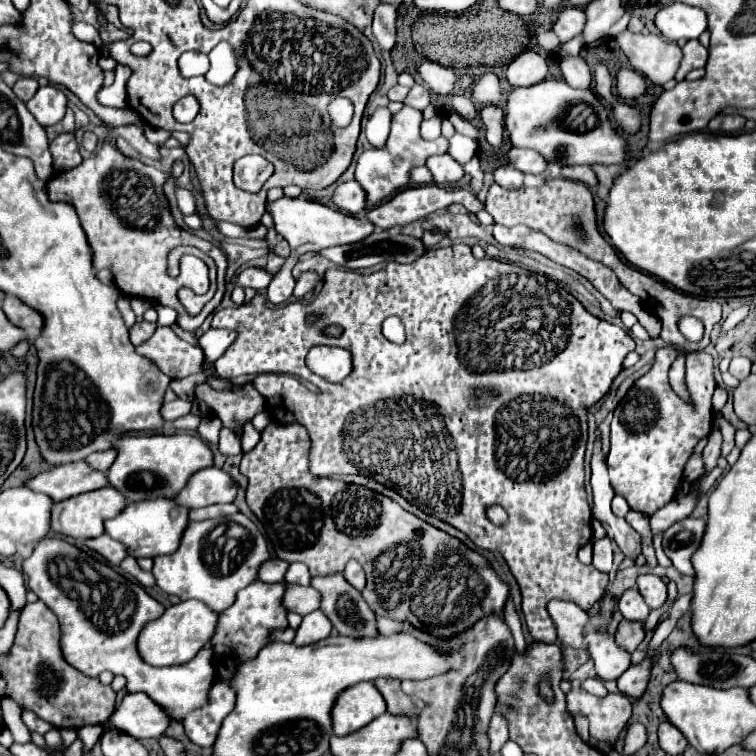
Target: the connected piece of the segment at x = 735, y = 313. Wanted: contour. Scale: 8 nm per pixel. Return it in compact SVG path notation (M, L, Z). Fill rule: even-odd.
M743 305L735 310L733 310L730 315L726 318L726 320L721 324L720 329L724 331L728 331L734 326L738 325L746 316L749 314L749 307L747 305Z

